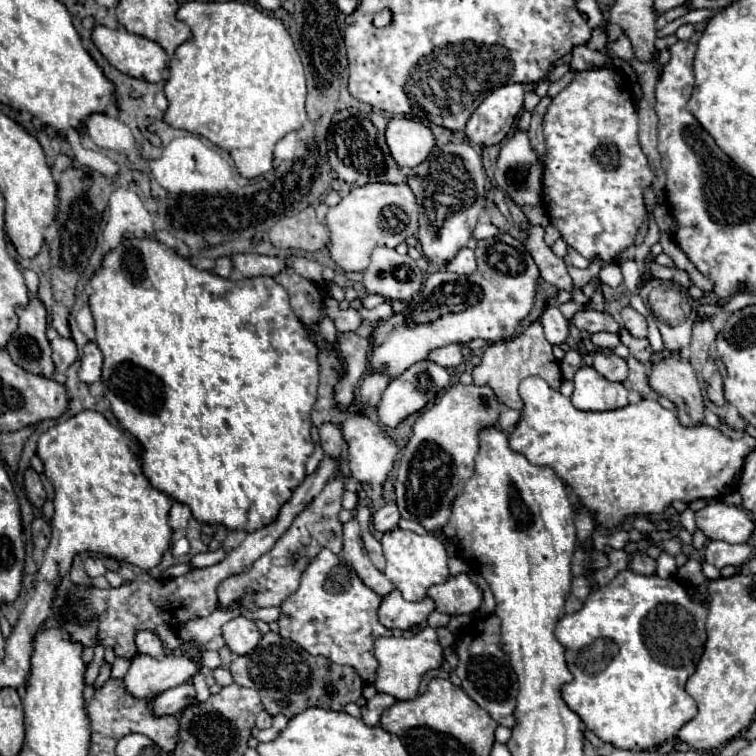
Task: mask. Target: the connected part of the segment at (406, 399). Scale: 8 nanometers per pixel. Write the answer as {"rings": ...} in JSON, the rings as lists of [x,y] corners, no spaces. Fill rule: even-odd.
{"rings":[[[422,360],[418,364],[414,364],[412,368],[408,368],[404,374],[400,374],[398,378],[394,378],[388,388],[382,394],[380,406],[378,406],[378,418],[382,424],[394,428],[396,424],[400,424],[406,416],[418,412],[420,408],[424,408],[428,402],[432,402],[440,390],[444,390],[450,384],[450,374],[446,372],[446,368],[430,362],[430,360]]]}

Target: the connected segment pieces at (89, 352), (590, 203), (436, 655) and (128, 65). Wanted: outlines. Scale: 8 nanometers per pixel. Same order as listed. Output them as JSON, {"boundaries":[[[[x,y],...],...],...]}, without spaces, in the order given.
{"boundaries":[[[[88,342],[82,350],[82,366],[80,366],[80,380],[86,382],[86,384],[92,384],[92,382],[98,382],[100,380],[100,374],[102,374],[102,364],[104,364],[104,356],[98,348],[96,342]]],[[[584,70],[552,98],[544,116],[546,168],[544,168],[544,208],[550,224],[560,232],[562,240],[584,258],[614,262],[628,246],[644,222],[644,190],[652,184],[652,170],[638,144],[638,114],[630,92],[614,70]]],[[[426,626],[422,632],[418,632],[412,638],[404,636],[390,636],[390,638],[378,638],[374,642],[374,654],[378,658],[378,676],[376,676],[376,690],[382,694],[390,694],[396,700],[412,700],[418,694],[418,684],[422,676],[430,670],[436,670],[444,662],[444,650],[438,642],[436,630]]],[[[96,26],[92,32],[92,40],[96,44],[96,48],[102,52],[102,56],[116,66],[122,74],[128,74],[132,78],[140,78],[146,82],[160,82],[162,80],[162,70],[168,64],[168,56],[166,52],[152,40],[136,36],[126,32],[122,26],[118,26],[116,30],[110,30],[106,26]]]]}

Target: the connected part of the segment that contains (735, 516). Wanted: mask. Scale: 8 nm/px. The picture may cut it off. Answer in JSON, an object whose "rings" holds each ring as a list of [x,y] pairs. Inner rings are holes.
{"rings":[[[718,502],[714,506],[704,506],[696,512],[696,526],[710,540],[724,540],[730,544],[748,542],[754,530],[754,520],[746,510]]]}

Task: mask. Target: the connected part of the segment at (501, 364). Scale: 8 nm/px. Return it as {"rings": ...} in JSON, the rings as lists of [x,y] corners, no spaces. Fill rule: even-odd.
{"rings":[[[530,324],[528,328],[524,328],[520,334],[516,334],[510,340],[504,342],[494,342],[490,344],[478,366],[474,366],[472,370],[474,376],[474,384],[488,384],[494,388],[496,396],[502,400],[502,404],[506,404],[508,408],[520,410],[522,408],[522,400],[518,396],[518,384],[528,378],[528,376],[540,376],[542,380],[548,382],[550,388],[558,390],[562,384],[562,374],[560,374],[560,366],[556,362],[556,358],[552,356],[552,346],[546,342],[546,336],[542,332],[540,324]]]}

